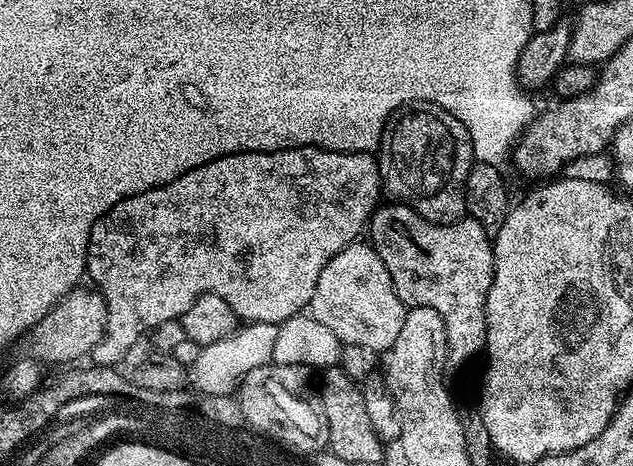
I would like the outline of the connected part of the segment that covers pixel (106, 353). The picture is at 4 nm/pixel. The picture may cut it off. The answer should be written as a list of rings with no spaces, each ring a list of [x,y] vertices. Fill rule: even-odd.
[[[286,148],[280,152],[235,152],[232,156],[222,156],[181,174],[176,180],[162,184],[160,188],[154,188],[117,202],[117,206],[110,208],[91,227],[89,234],[85,276],[98,291],[103,293],[103,301],[107,303],[107,330],[91,349],[90,363],[122,365],[123,355],[142,336],[144,339],[152,329],[163,322],[183,317],[185,310],[189,310],[189,306],[193,306],[197,297],[206,292],[217,294],[217,298],[229,302],[236,317],[243,322],[280,325],[291,316],[300,315],[310,305],[313,290],[317,286],[317,278],[321,278],[321,270],[325,270],[327,263],[337,254],[341,254],[345,246],[356,243],[362,237],[359,236],[362,232],[364,235],[371,214],[380,203],[379,192],[381,193],[379,162],[370,152],[330,152],[324,148]]]

